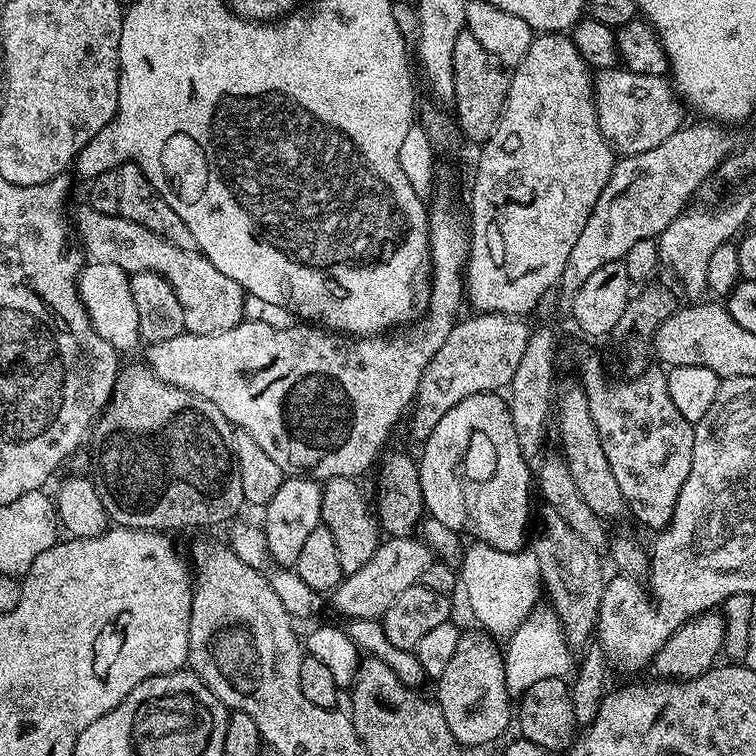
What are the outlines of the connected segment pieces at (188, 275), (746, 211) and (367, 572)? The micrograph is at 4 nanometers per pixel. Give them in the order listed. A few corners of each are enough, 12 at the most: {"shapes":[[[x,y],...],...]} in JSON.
{"shapes":[[[81,206],[74,232],[97,264],[165,276],[184,330],[244,319],[245,291],[199,250]],[[744,196],[685,208],[658,237],[660,268],[707,289],[718,246],[745,227]],[[423,540],[380,542],[330,599],[349,621],[379,620],[434,557]]]}

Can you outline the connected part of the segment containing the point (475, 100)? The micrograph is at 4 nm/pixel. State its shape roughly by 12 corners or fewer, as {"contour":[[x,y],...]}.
{"contour":[[474,34],[454,45],[454,119],[482,146],[506,102],[504,64]]}

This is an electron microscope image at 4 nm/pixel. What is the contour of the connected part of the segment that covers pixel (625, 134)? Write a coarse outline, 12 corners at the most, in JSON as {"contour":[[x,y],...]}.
{"contour":[[595,73],[596,125],[621,157],[686,120],[664,76]]}

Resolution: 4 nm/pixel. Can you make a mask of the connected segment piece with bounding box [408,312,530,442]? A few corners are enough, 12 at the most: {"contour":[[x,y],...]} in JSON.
{"contour":[[481,312],[430,358],[408,432],[428,440],[462,398],[509,387],[530,328]]}

